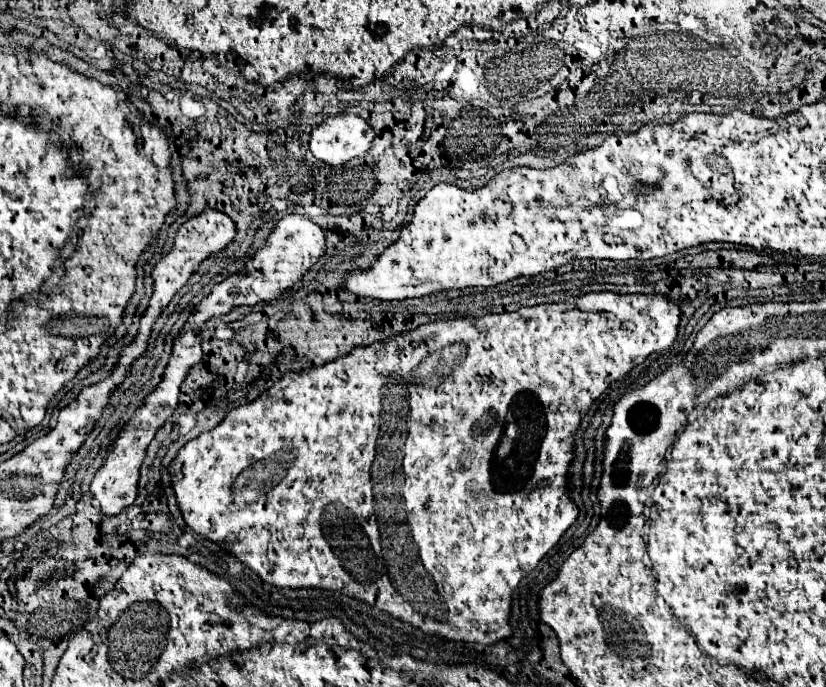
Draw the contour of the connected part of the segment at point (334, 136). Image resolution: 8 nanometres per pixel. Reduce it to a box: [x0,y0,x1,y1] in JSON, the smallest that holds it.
[310,115,376,165]

